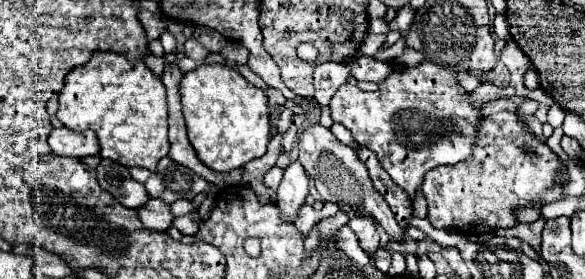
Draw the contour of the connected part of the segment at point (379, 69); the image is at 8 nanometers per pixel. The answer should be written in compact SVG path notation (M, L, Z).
M360 55L354 63L350 63L350 67L352 67L352 77L356 81L380 83L392 73L392 67L388 63L378 61L374 57L368 57L368 55Z

